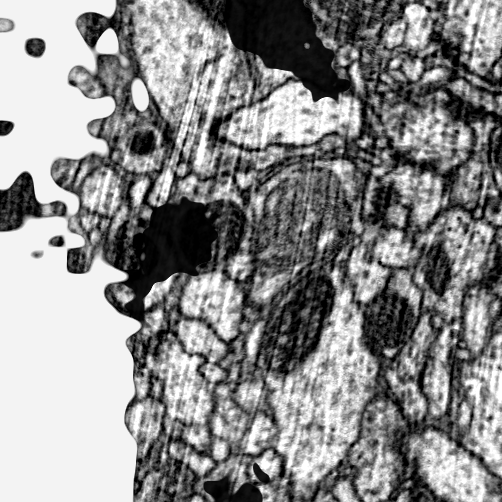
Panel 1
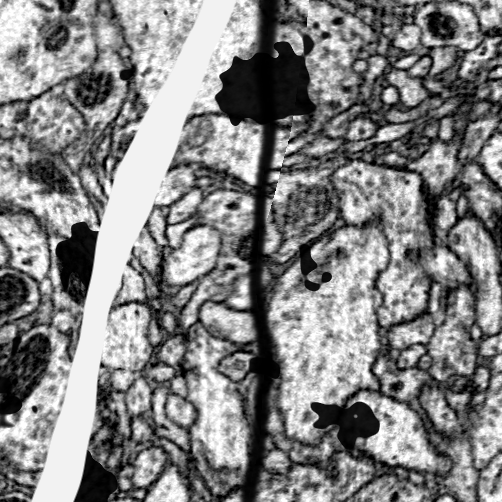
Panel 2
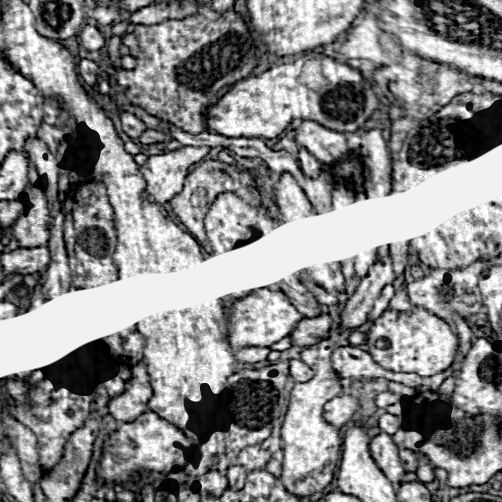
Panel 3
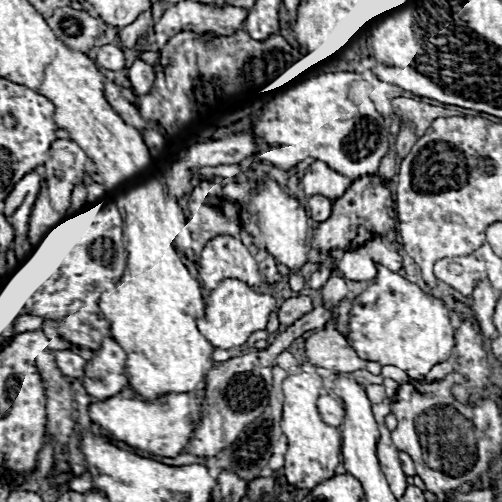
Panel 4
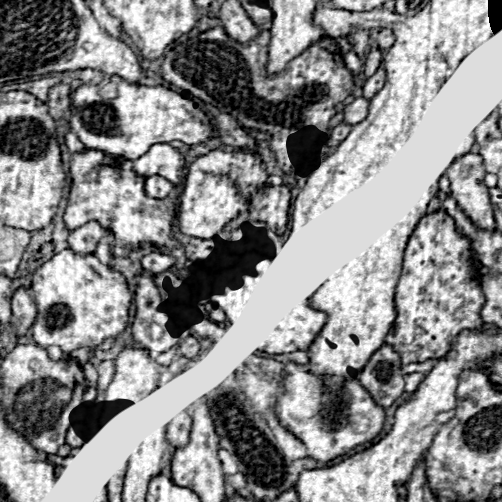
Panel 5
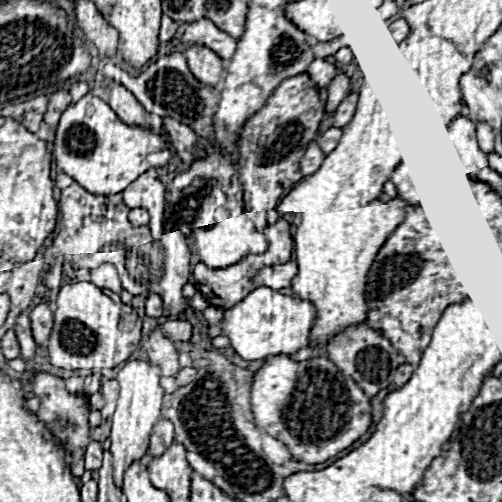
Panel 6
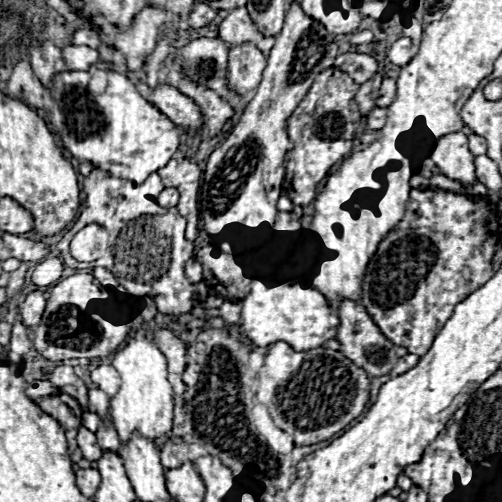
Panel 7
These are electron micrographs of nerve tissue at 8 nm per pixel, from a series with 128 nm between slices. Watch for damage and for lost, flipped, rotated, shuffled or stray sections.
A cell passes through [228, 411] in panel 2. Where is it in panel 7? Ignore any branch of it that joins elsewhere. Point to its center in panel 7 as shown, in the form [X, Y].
[188, 491]

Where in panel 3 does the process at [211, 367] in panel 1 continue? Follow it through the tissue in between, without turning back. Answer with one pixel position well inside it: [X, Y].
[302, 373]

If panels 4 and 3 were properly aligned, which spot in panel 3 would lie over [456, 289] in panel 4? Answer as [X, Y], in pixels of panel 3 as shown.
[473, 304]

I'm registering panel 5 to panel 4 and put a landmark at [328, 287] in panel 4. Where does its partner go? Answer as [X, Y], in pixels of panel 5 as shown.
[144, 263]

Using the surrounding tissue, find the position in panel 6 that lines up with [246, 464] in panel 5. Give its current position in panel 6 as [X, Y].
[221, 465]

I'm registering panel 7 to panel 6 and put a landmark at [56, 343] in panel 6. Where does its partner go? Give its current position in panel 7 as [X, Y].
[48, 332]

